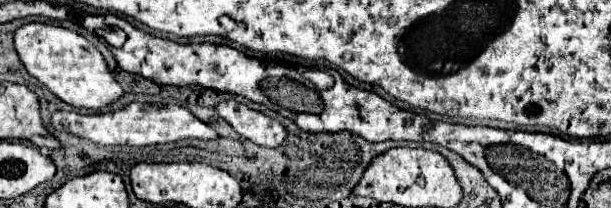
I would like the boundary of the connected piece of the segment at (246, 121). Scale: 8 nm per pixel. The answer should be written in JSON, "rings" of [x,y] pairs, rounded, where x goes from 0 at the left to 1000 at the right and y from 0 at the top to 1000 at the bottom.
{"rings":[[[388,481],[362,490],[355,510],[355,538],[362,567],[368,567],[385,615],[385,635],[391,635],[398,663],[404,663],[424,702],[453,712],[463,692],[463,673],[470,654],[466,615],[453,577],[447,577],[421,529],[411,529]]]}

